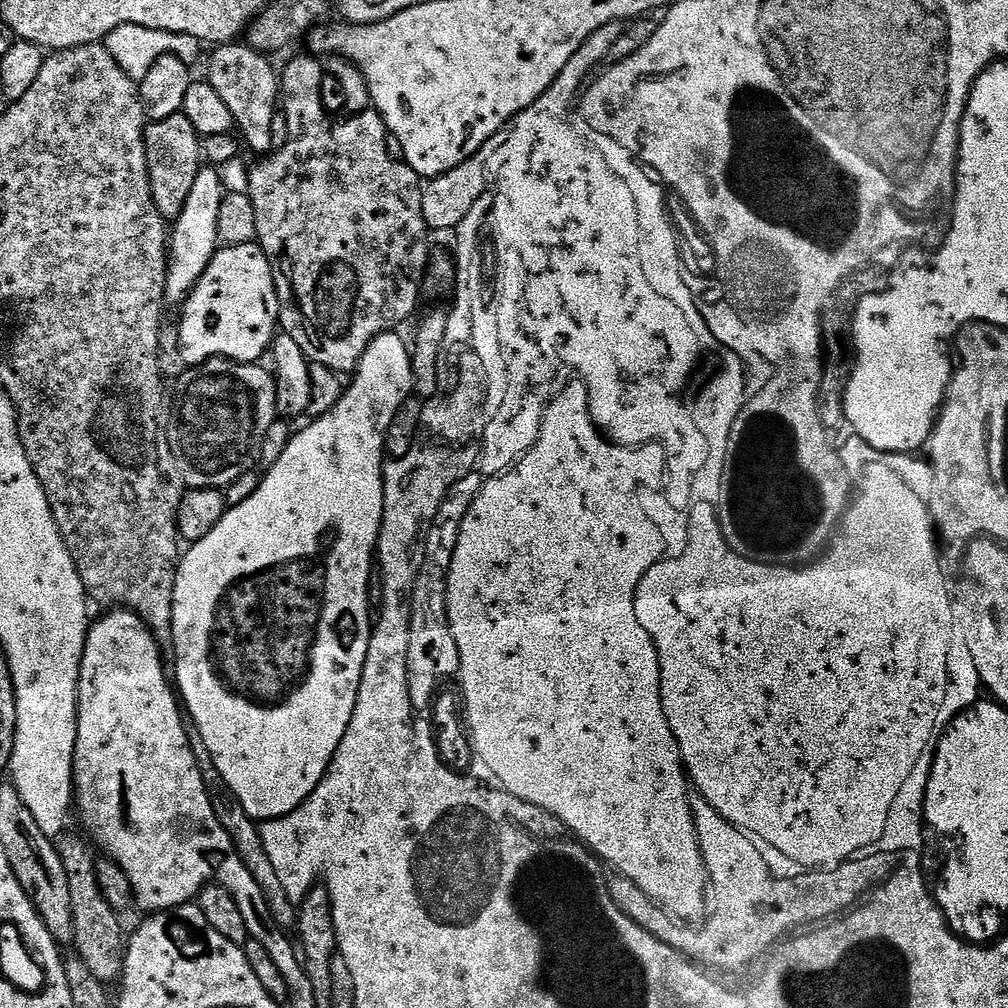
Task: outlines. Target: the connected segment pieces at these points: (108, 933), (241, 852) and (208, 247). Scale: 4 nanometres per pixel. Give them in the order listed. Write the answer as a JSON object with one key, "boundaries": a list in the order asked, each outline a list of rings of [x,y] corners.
{"boundaries":[[[[69,835],[61,839],[58,851],[62,858],[62,866],[66,870],[66,882],[70,882],[70,906],[74,918],[75,955],[86,962],[90,974],[98,978],[105,986],[112,986],[119,981],[124,970],[124,954],[126,951],[126,932],[120,929],[121,918],[111,908],[99,890],[98,878],[95,877],[97,857],[92,857],[93,849],[83,844],[78,837]]],[[[200,746],[195,749],[196,761],[200,764],[200,773],[204,779],[204,786],[208,791],[208,797],[214,808],[214,814],[218,818],[218,822],[222,826],[222,830],[226,832],[233,848],[236,849],[236,856],[246,866],[246,870],[250,870],[250,874],[254,876],[254,882],[258,882],[258,886],[262,890],[262,894],[266,898],[266,902],[276,923],[281,926],[292,926],[296,923],[298,915],[294,904],[291,904],[290,893],[282,886],[282,881],[278,879],[278,874],[274,870],[274,865],[270,863],[270,858],[266,854],[266,846],[260,837],[260,829],[257,821],[246,814],[246,810],[242,810],[242,806],[238,802],[238,798],[225,786],[223,778],[218,774],[218,770],[212,764],[212,755]]],[[[201,167],[198,178],[194,178],[194,187],[190,189],[190,198],[186,198],[186,206],[170,232],[168,277],[164,283],[164,298],[169,305],[183,305],[218,250],[218,210],[225,195],[219,171],[215,167]]]]}

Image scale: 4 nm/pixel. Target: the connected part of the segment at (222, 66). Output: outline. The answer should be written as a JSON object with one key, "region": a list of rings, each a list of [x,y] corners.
{"region":[[[233,42],[217,47],[208,64],[207,83],[226,102],[226,110],[230,110],[235,127],[240,128],[244,140],[256,152],[268,154],[273,151],[272,123],[276,120],[276,95],[280,92],[280,84],[276,81],[276,72],[267,55],[248,47],[244,42]]]}

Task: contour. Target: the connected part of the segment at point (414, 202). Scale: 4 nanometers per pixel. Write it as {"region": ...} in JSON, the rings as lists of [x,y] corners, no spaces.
{"region":[[[308,80],[305,84],[296,84],[292,88],[292,140],[273,151],[271,155],[261,162],[248,178],[248,196],[254,206],[254,218],[258,218],[258,230],[256,240],[260,249],[266,254],[266,258],[272,261],[272,273],[274,274],[274,286],[280,303],[280,323],[283,335],[294,338],[298,346],[308,355],[313,365],[321,364],[332,372],[355,373],[356,365],[359,364],[362,354],[370,346],[370,342],[383,332],[391,332],[399,329],[403,320],[412,316],[416,303],[420,300],[420,284],[425,283],[428,271],[430,251],[428,252],[428,235],[430,229],[424,221],[424,188],[422,178],[409,164],[399,159],[392,160],[390,145],[390,133],[384,125],[384,120],[379,112],[369,110],[353,115],[352,120],[345,124],[332,125],[328,116],[324,113],[324,100],[320,97],[320,88],[314,81]]]}

